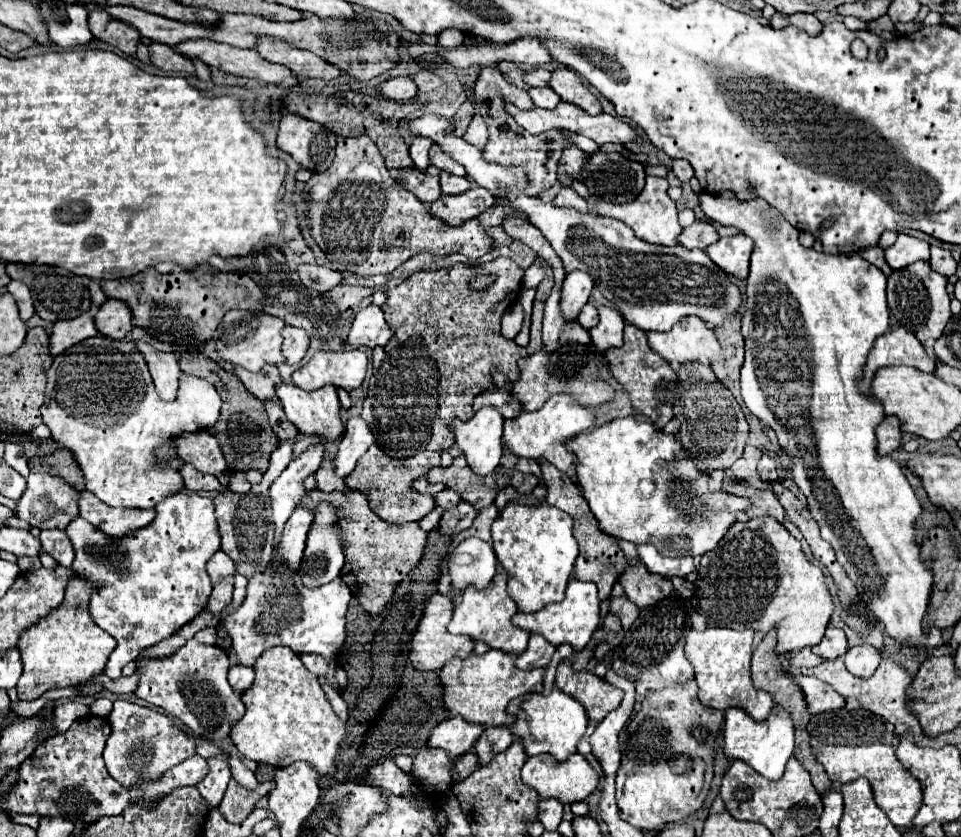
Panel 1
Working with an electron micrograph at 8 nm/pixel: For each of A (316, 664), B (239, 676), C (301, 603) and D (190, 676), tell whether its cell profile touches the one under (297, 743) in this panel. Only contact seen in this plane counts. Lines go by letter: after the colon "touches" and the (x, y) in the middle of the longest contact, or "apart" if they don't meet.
A: touches (306, 667)
B: touches (252, 681)
C: touches (276, 646)
D: touches (241, 716)

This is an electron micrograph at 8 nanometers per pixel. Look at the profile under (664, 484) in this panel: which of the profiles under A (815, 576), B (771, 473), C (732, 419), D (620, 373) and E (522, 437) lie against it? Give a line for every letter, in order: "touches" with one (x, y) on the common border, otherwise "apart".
A: touches (721, 539)
B: apart
C: touches (688, 457)
D: touches (650, 420)
E: touches (573, 437)

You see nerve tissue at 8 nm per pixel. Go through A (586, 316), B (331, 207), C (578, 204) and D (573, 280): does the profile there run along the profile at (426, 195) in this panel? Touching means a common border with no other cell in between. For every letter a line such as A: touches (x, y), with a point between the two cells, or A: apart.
A: apart
B: touches (414, 195)
C: apart
D: apart

